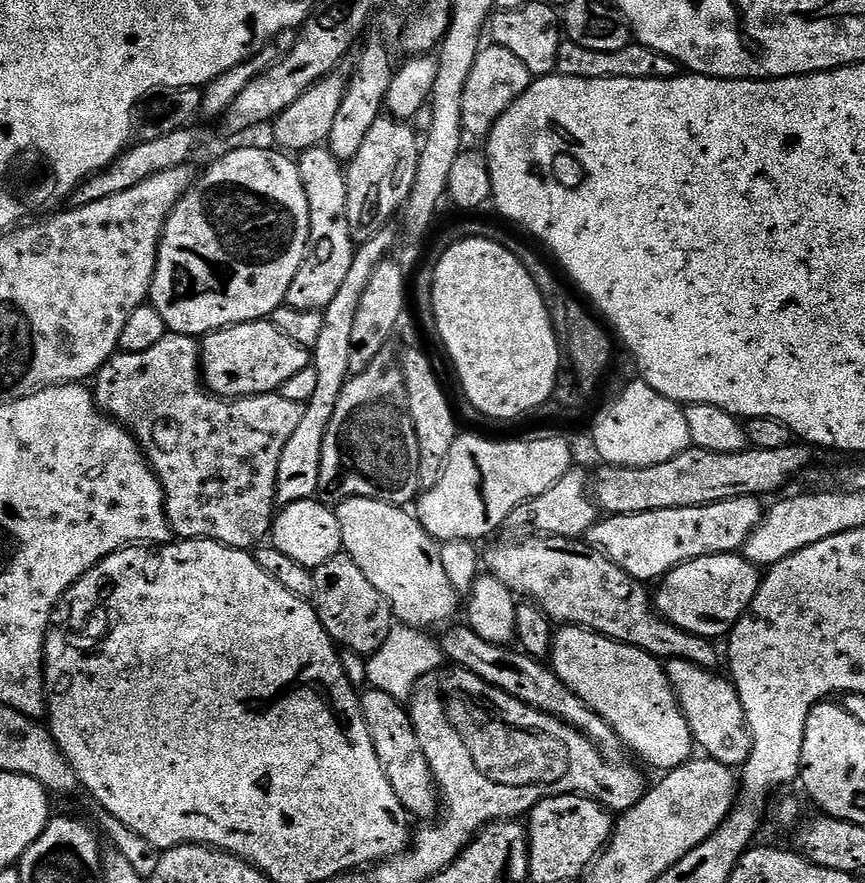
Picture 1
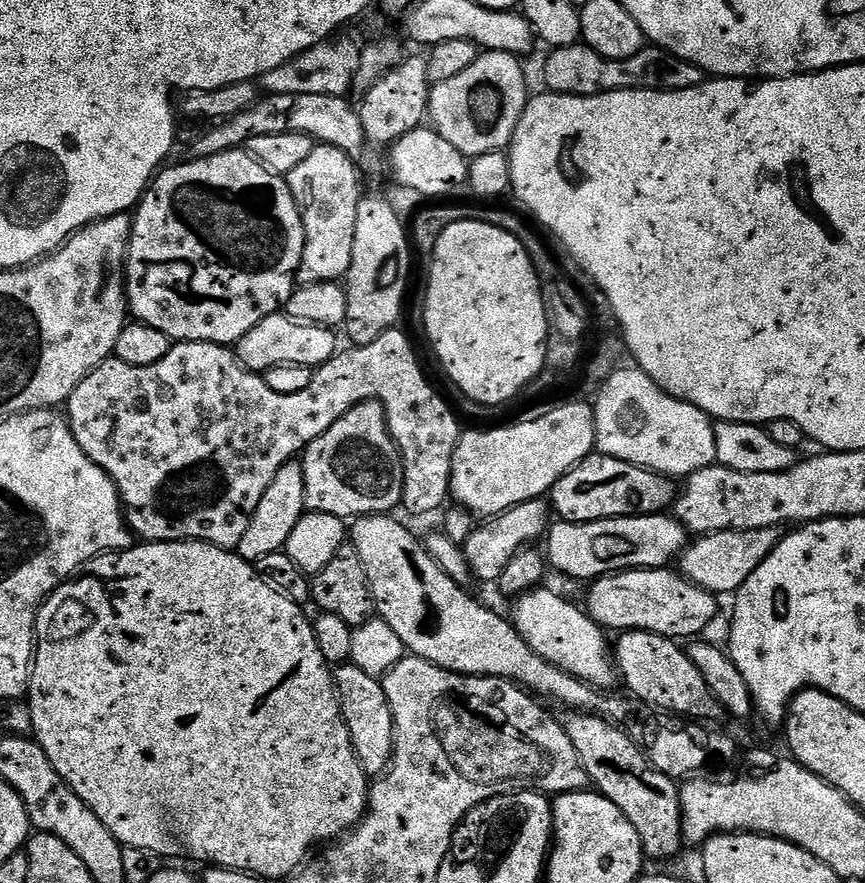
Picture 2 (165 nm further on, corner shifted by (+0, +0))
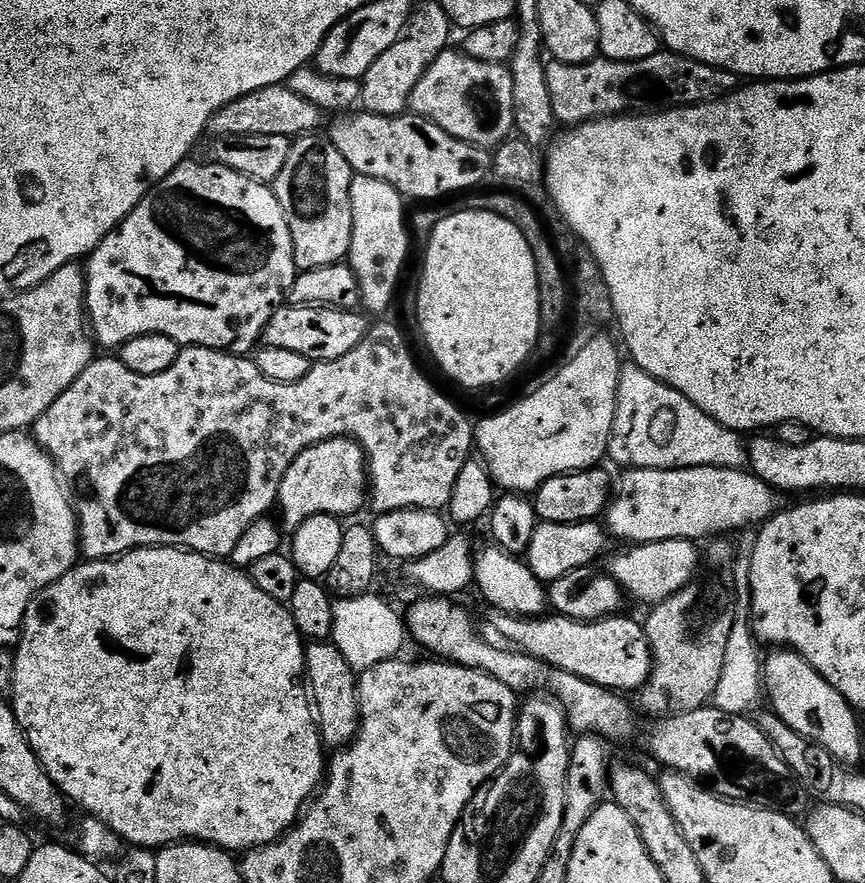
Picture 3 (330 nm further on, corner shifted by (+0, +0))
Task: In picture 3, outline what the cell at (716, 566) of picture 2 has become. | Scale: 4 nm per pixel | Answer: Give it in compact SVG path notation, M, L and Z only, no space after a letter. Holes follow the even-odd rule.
M667 540L628 546L612 560L606 571L629 597L641 600L647 606L661 604L675 592L682 589L694 579L702 556L697 545L691 540Z

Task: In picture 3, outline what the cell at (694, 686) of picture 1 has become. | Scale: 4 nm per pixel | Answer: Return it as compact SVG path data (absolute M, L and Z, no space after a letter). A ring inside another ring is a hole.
M544 614L539 618L527 616L493 615L492 628L501 636L505 645L515 651L527 652L529 656L538 658L551 668L566 670L566 674L578 674L586 682L594 682L603 688L610 688L617 694L635 693L643 688L652 671L652 652L648 648L648 639L644 633L644 625L638 619L631 620L625 614L606 616L603 620L571 620L559 614Z

